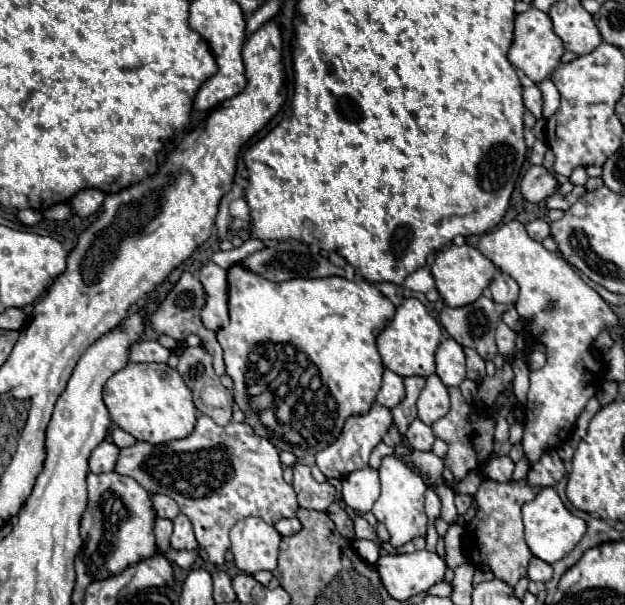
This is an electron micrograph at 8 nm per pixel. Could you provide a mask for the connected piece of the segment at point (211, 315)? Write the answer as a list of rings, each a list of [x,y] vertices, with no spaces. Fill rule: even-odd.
[[[209,260],[201,266],[199,280],[207,290],[207,302],[201,312],[203,324],[209,330],[219,330],[229,324],[227,270]]]

